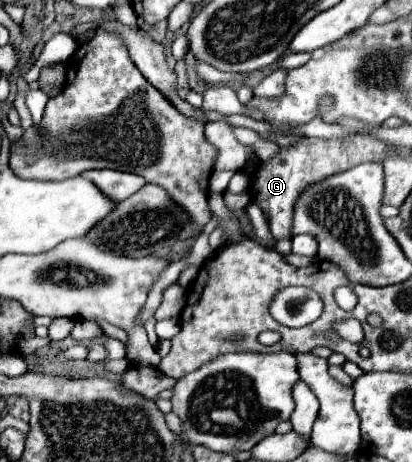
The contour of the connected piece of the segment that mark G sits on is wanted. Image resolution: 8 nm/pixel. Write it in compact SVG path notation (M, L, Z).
M353 135L345 139L309 139L307 137L289 149L281 149L279 155L273 157L269 163L261 163L251 181L251 195L261 205L261 209L269 215L269 229L273 237L277 241L283 237L287 239L291 237L289 229L291 229L293 205L305 187L309 187L311 183L319 179L325 179L327 175L335 175L359 163L367 163L367 161L381 163L385 159L385 151L387 151L387 145L369 135Z

